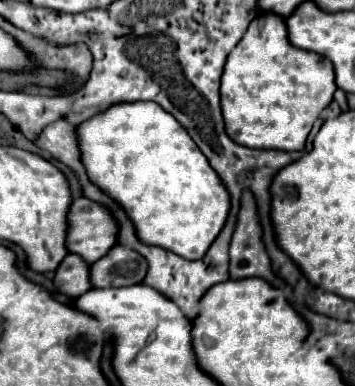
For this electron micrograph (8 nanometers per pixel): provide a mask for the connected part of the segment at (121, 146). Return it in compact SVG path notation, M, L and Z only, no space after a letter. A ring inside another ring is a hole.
M154 102L118 104L80 124L78 140L88 176L124 206L142 242L172 250L186 260L200 260L208 252L210 244L226 224L230 194L216 170L210 168L208 158L200 152L188 132L174 120L174 116Z

